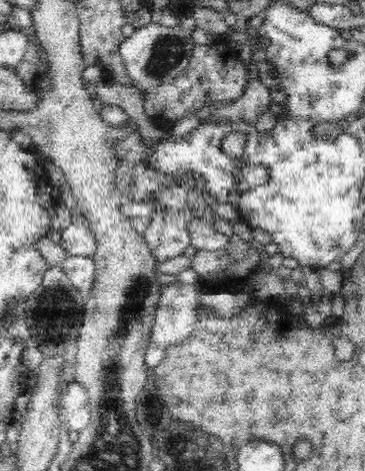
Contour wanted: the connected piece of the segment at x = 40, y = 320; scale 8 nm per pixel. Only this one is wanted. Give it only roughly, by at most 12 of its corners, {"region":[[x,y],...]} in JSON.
{"region":[[60,267],[24,300],[29,343],[77,351],[86,294]]}

